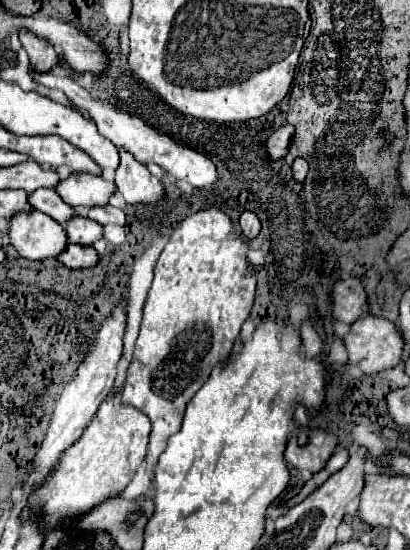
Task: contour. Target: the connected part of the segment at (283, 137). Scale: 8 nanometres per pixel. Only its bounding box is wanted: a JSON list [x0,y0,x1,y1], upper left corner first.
[267,125,295,159]

